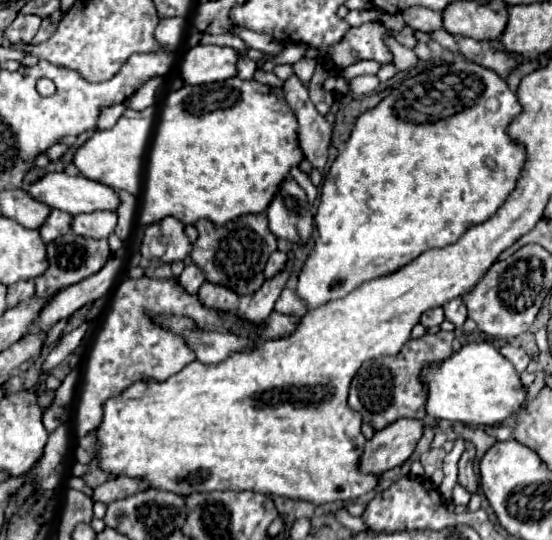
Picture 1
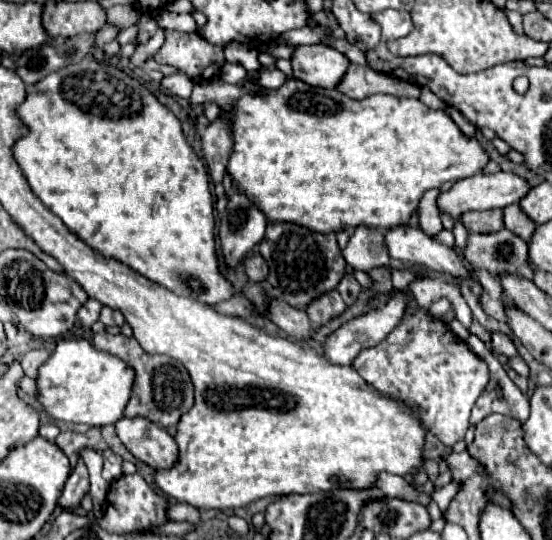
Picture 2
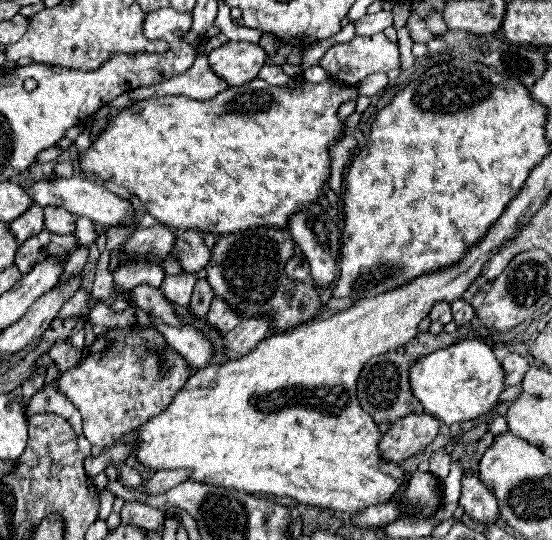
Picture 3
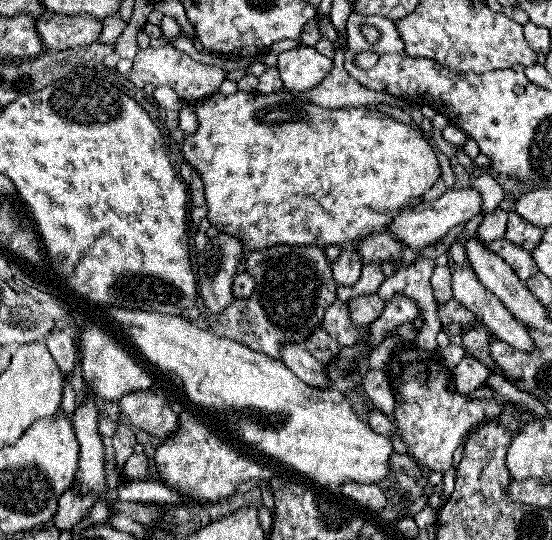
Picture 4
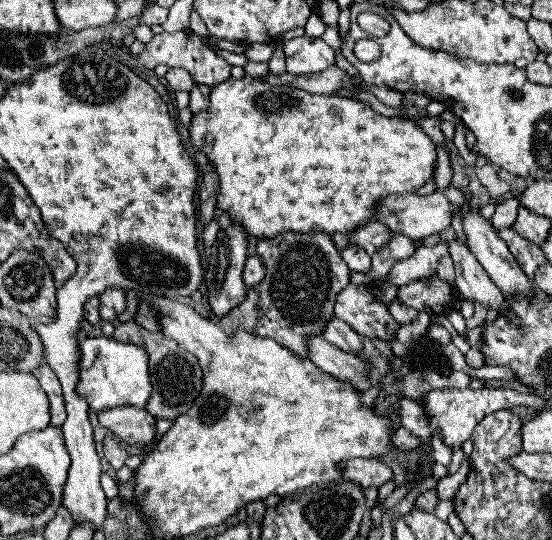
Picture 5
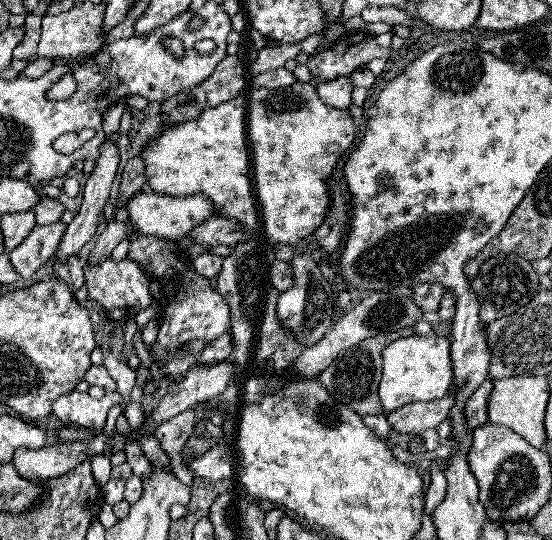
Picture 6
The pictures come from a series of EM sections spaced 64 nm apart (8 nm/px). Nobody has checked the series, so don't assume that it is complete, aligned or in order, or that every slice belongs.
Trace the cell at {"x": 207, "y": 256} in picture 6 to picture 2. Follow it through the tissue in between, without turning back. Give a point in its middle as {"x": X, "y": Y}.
{"x": 357, "y": 255}

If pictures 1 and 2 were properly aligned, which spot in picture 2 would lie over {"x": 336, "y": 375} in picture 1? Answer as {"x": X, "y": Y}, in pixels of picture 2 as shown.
{"x": 206, "y": 377}

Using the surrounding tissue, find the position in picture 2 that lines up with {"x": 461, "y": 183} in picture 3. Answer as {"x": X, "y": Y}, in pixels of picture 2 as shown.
{"x": 90, "y": 183}

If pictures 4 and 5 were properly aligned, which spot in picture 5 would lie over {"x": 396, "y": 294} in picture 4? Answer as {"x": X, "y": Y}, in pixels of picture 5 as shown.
{"x": 405, "y": 281}

